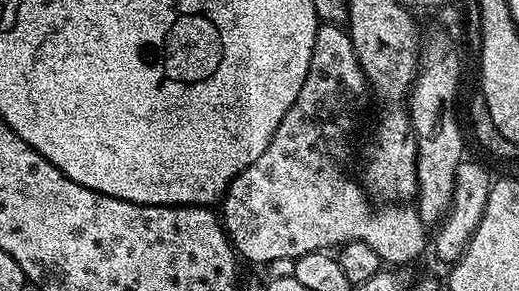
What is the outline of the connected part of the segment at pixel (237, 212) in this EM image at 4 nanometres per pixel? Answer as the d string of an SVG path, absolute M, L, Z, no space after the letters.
M319 23L308 74L304 86L300 86L300 94L296 94L296 102L292 102L288 114L280 118L280 126L276 126L268 150L264 150L248 170L231 180L220 201L222 227L243 261L251 260L254 264L274 264L277 260L293 262L309 252L334 250L353 240L368 242L386 266L410 264L425 248L427 251L428 228L418 216L417 207L402 202L375 206L366 195L365 187L355 177L354 181L346 169L350 160L350 139L366 108L366 96L368 100L366 75L356 58L349 31L337 24Z

